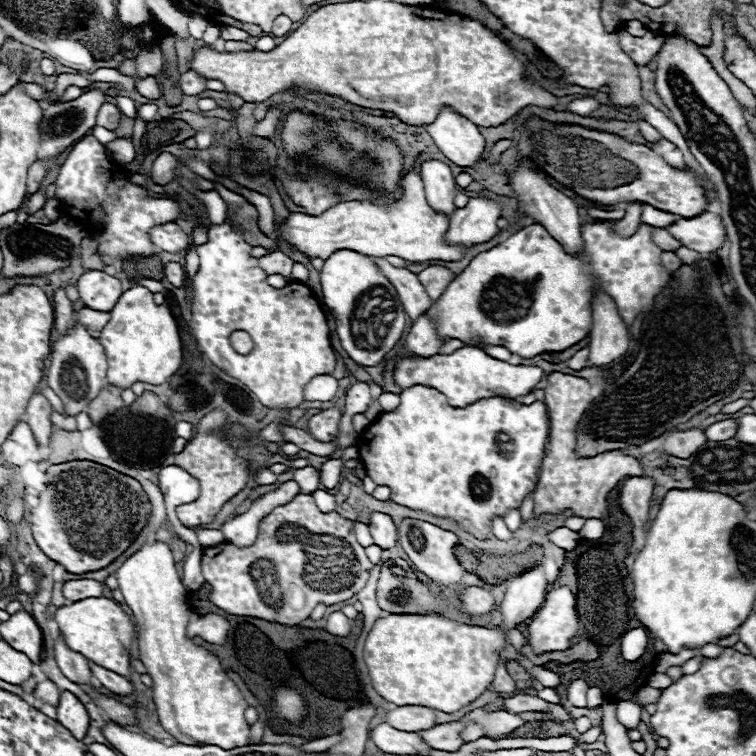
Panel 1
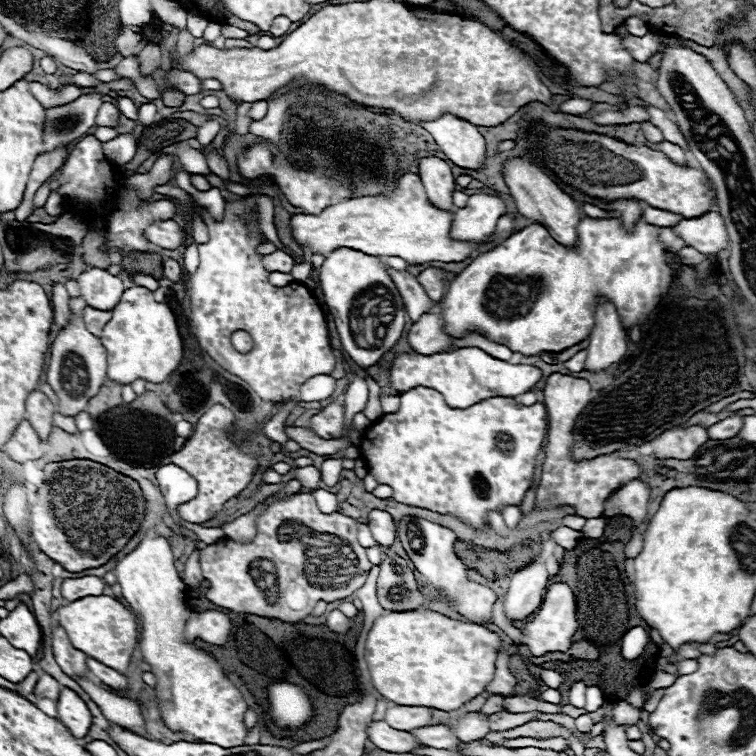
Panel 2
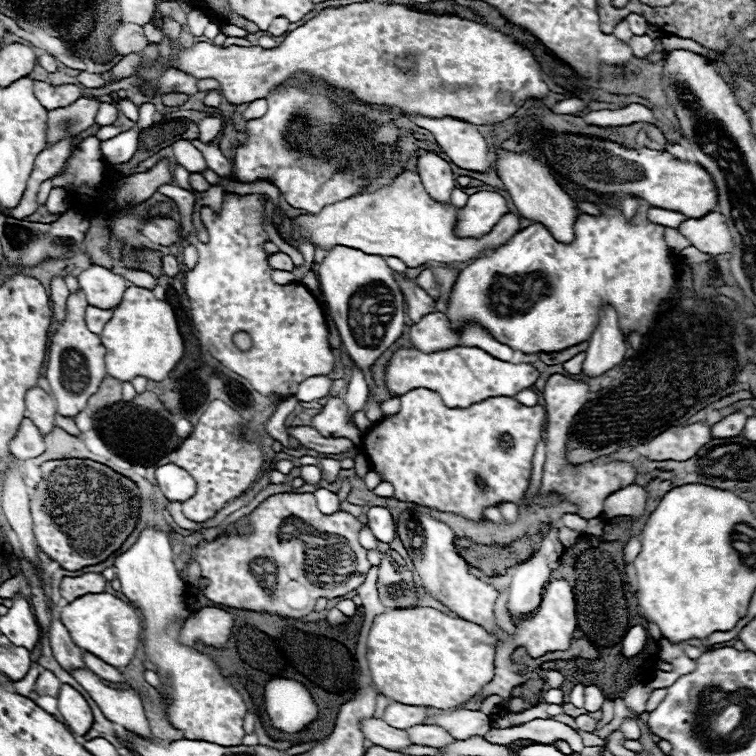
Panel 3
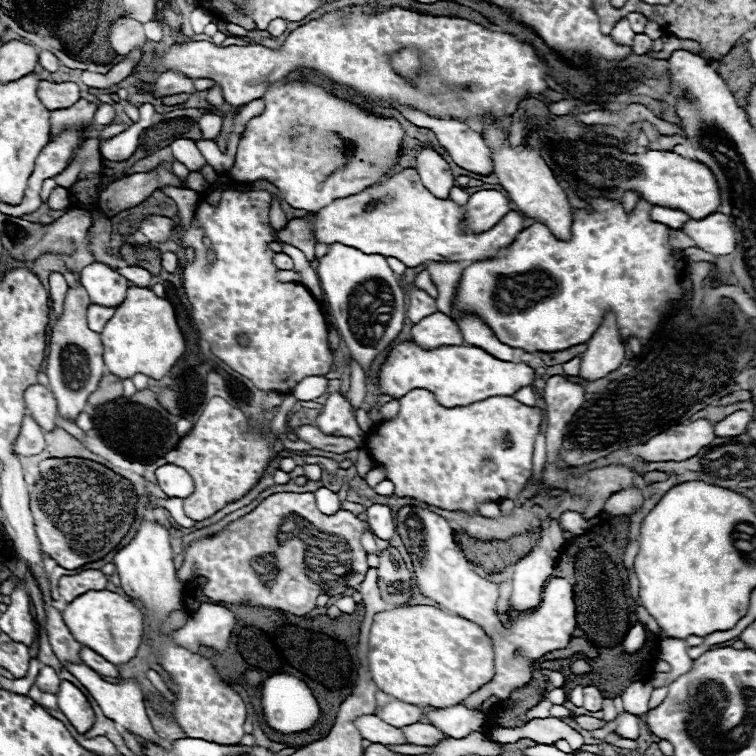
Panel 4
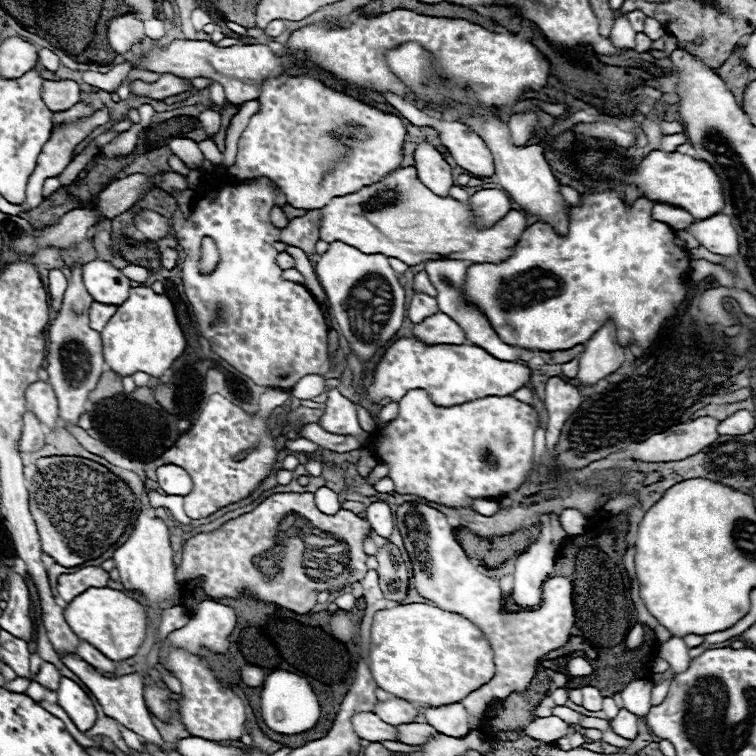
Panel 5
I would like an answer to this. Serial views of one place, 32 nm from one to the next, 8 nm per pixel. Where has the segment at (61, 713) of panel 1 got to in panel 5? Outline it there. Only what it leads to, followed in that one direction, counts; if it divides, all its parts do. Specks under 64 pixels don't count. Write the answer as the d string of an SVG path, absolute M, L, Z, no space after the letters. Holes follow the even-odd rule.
M62 676L58 686L58 704L66 710L66 714L72 718L72 722L78 726L78 730L86 732L96 722L96 708L90 698L90 694L80 688L74 680Z

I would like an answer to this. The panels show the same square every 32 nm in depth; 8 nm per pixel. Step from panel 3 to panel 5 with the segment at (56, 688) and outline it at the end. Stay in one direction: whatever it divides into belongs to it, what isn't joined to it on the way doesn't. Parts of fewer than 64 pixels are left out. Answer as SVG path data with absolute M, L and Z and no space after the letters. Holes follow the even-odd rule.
M44 662L44 664L40 666L40 670L38 670L38 674L36 674L34 680L40 682L42 686L50 688L50 690L56 690L56 688L58 688L58 682L60 682L60 672L58 672L58 668L56 668L54 664Z

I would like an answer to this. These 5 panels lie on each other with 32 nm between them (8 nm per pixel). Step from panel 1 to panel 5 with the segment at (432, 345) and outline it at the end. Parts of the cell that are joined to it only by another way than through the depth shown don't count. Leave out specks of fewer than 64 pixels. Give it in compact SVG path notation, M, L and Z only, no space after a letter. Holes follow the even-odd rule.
M438 312L426 318L422 324L414 326L412 332L418 340L426 344L466 344L466 334L450 316Z

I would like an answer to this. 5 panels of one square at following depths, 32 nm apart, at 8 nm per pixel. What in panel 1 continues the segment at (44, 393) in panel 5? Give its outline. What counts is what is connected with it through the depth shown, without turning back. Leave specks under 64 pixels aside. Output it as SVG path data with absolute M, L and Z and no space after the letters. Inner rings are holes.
M36 392L30 396L28 406L26 406L26 414L24 420L30 424L36 440L40 446L48 446L50 442L50 434L52 434L52 422L50 422L50 414L52 414L52 404L44 398L44 394Z

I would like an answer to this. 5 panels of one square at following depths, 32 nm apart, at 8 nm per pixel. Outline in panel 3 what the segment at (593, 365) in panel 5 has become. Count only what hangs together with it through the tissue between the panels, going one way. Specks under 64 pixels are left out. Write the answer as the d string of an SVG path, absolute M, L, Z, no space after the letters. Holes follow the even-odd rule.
M614 308L600 310L600 322L590 336L586 358L582 362L582 374L596 378L616 368L624 360L626 338L620 332L618 316Z

